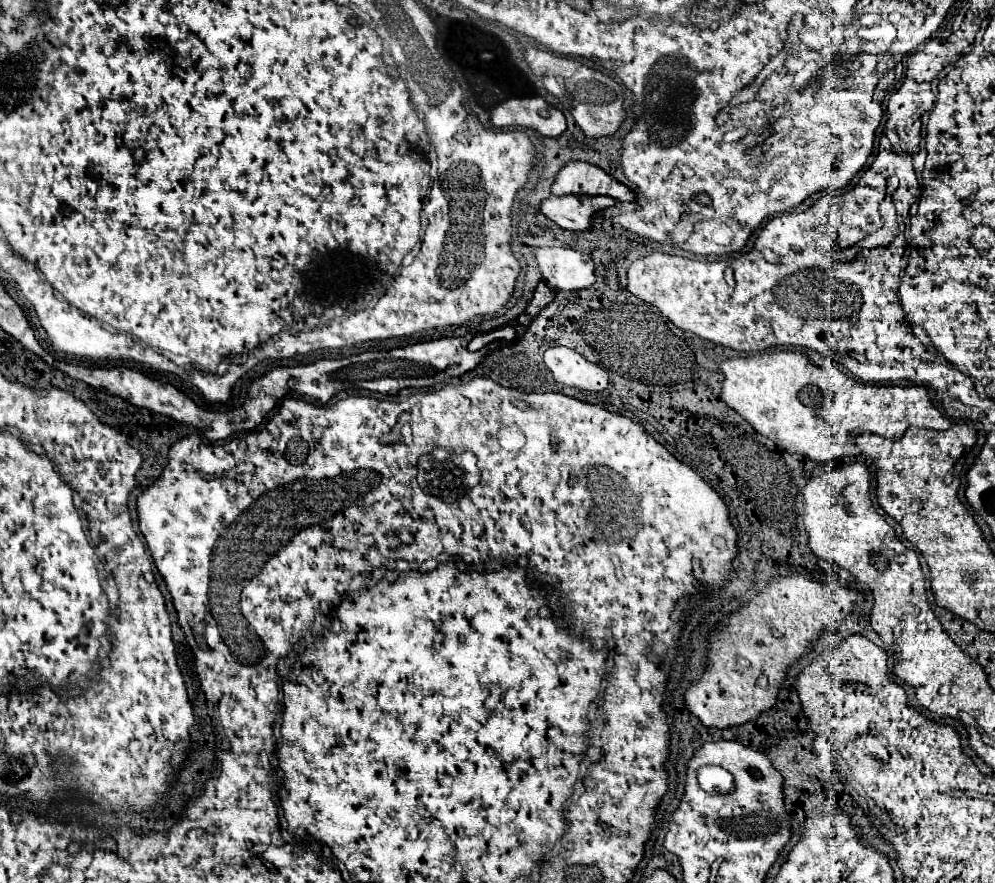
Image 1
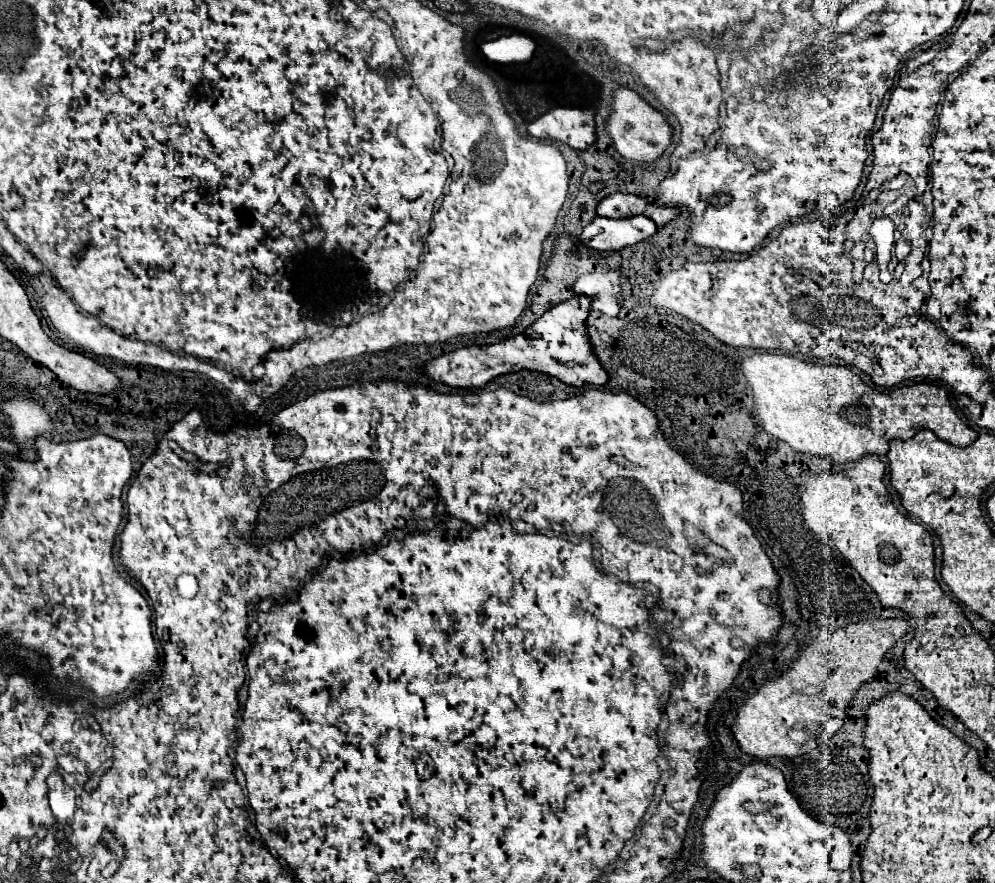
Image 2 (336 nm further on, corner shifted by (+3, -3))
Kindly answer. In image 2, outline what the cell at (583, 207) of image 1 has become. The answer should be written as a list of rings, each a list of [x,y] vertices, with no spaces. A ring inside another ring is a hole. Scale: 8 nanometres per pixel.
[[[596,216],[590,224],[586,224],[580,232],[580,242],[590,244],[594,250],[620,250],[624,246],[632,246],[640,240],[650,238],[656,232],[656,224],[646,216],[630,216],[630,218],[600,218]]]

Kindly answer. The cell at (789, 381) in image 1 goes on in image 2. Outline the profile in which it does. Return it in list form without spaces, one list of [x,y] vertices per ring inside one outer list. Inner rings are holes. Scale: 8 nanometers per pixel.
[[[762,352],[742,360],[742,374],[754,392],[754,408],[764,430],[786,442],[796,452],[818,454],[834,462],[854,462],[866,454],[884,456],[888,440],[908,440],[918,430],[932,430],[940,440],[968,446],[976,432],[952,410],[946,388],[938,384],[912,384],[876,388],[848,366],[812,364],[790,354]]]

